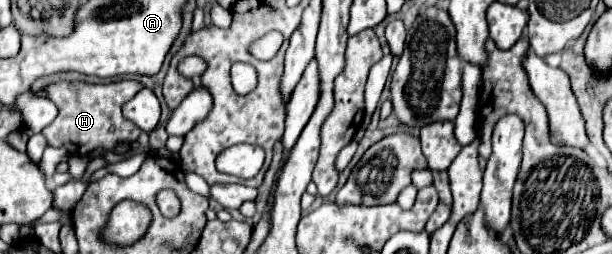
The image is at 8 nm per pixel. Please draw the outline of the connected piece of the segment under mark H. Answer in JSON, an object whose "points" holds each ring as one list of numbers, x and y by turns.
{"points":[[57,81,47,85,43,91,57,105,59,115,51,125,45,127,43,135,49,145,65,147,69,155,87,157,95,149,113,151,117,145,135,143,139,137,137,125,121,115,121,105,129,101,143,85,137,81,115,81,107,85,89,85,81,81]]}

